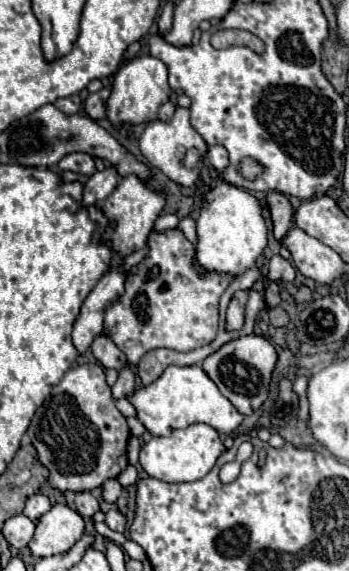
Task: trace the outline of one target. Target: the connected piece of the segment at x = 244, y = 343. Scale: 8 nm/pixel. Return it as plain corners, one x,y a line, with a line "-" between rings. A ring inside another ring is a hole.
245,335
245,337
225,343
219,351
209,355
201,367
241,415
251,415
267,399
271,371
275,367
275,361
277,361
277,351
265,337

